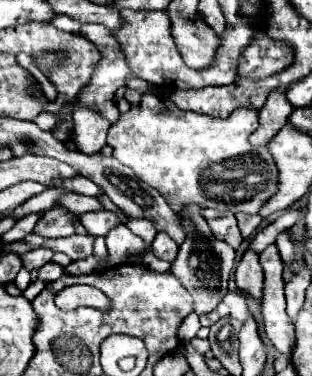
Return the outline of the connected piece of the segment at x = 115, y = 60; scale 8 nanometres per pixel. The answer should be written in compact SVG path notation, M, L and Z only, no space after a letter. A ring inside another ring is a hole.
M86 23L86 25L80 27L80 35L88 37L92 43L96 43L96 47L100 47L102 59L100 59L100 63L96 65L96 71L92 73L92 79L88 81L88 85L84 85L84 87L80 89L80 95L76 95L76 103L78 103L78 105L84 105L84 107L90 107L90 109L94 109L94 111L98 111L98 113L102 113L110 123L116 123L116 119L120 117L120 113L118 113L118 109L116 109L114 97L116 97L116 91L118 91L120 87L124 87L124 81L126 81L126 77L130 75L130 69L128 69L128 65L126 65L126 61L124 61L124 53L120 51L120 45L118 45L118 41L114 39L114 35L112 35L104 25Z

